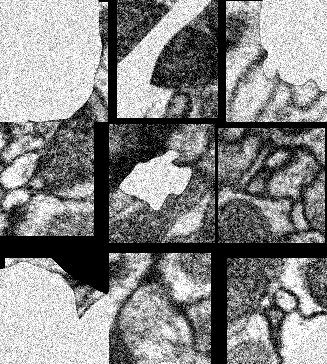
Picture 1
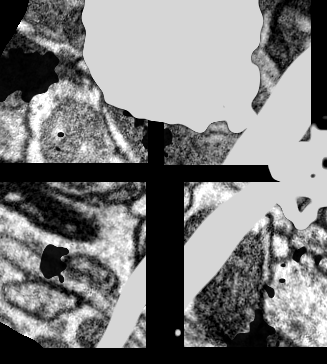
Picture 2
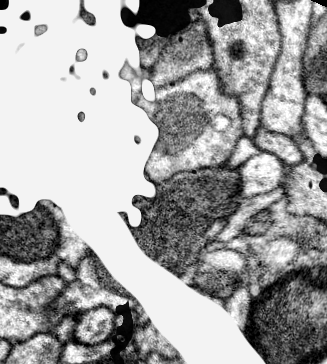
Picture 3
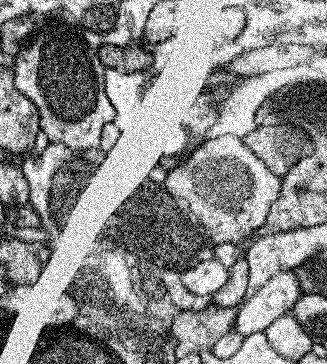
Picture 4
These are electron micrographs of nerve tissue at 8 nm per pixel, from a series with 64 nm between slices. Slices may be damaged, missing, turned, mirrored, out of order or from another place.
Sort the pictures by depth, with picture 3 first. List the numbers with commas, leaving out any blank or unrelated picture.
3, 4, 1, 2

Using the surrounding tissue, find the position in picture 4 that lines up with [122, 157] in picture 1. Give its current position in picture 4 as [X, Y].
[90, 359]

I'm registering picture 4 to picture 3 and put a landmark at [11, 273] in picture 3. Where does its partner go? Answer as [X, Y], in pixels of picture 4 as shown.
[25, 77]

